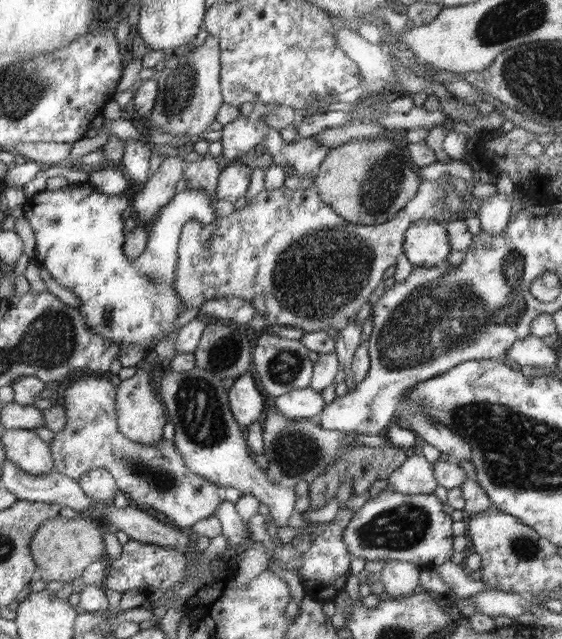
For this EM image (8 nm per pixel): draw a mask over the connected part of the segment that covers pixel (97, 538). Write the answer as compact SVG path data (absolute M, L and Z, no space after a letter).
M82 515L76 519L58 517L46 521L46 524L38 528L30 549L33 550L34 561L38 564L38 571L44 582L79 584L86 568L92 562L100 561L100 556L104 554L104 542L102 532L98 530L96 523L88 522L88 516Z

